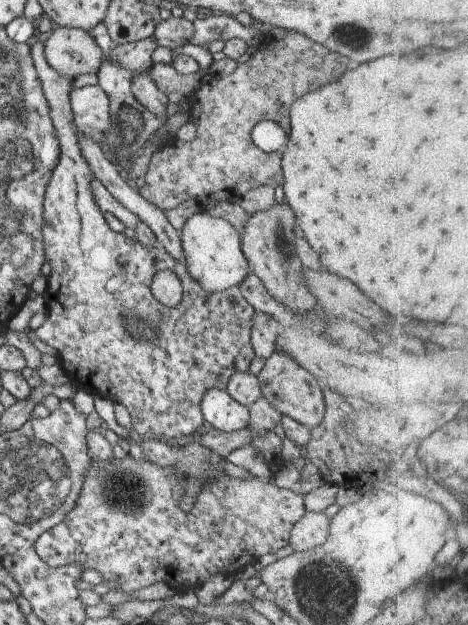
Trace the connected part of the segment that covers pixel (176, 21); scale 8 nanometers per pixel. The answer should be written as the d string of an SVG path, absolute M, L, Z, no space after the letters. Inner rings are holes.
M169 17L155 27L151 37L156 40L157 47L165 47L172 51L177 46L189 43L193 33L192 22L184 17Z

